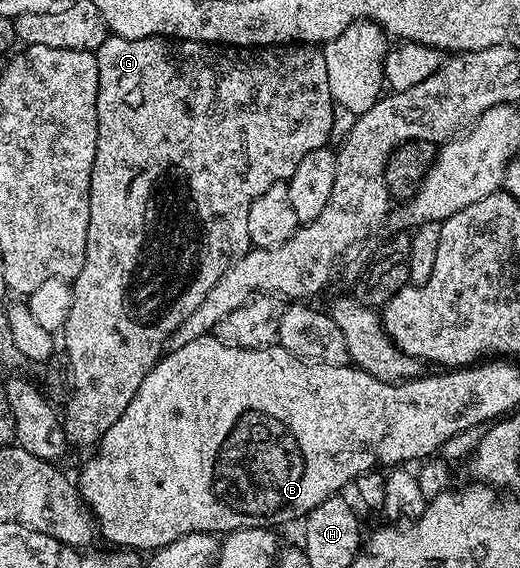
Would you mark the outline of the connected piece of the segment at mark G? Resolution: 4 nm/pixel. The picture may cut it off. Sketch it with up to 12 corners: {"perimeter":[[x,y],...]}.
{"perimeter":[[108,34],[63,436],[328,146],[315,45]]}

